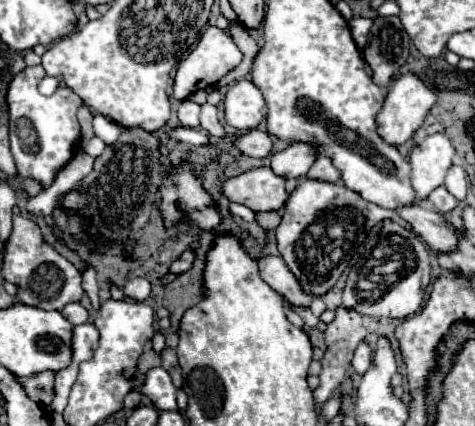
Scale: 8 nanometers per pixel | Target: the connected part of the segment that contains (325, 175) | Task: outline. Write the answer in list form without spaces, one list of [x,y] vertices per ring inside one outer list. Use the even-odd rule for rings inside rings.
[[[318,157],[318,161],[312,165],[312,169],[310,169],[310,173],[308,173],[308,177],[318,177],[318,179],[322,179],[322,181],[338,181],[340,179],[340,171],[334,167],[334,163],[332,163],[332,159],[330,157]]]

